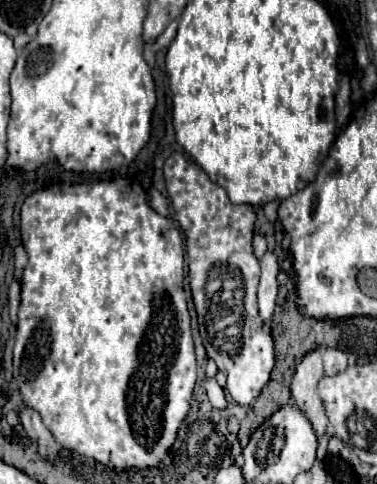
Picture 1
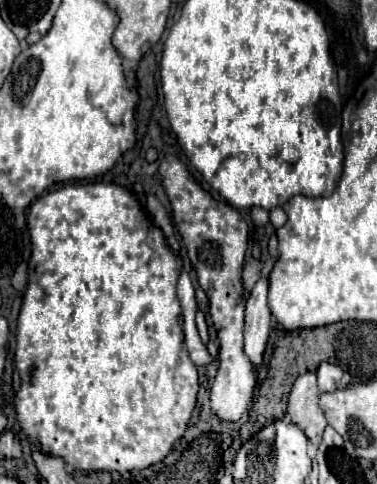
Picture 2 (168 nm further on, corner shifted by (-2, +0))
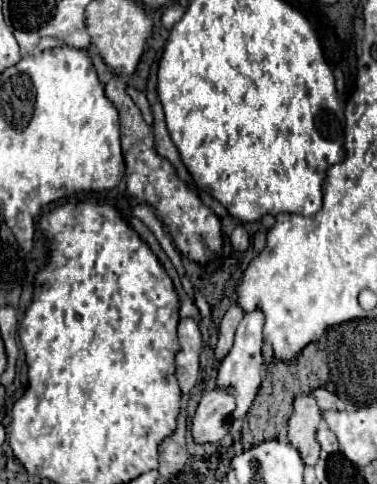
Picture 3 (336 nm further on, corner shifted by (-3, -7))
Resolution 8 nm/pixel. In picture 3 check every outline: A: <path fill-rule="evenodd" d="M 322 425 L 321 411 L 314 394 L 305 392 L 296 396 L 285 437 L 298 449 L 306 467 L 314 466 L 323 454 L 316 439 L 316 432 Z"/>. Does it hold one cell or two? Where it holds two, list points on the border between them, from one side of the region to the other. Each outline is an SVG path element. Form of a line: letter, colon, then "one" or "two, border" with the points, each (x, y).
A: one

